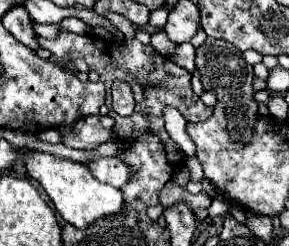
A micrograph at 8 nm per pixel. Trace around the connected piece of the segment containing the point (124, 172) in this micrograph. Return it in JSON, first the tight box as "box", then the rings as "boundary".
{"box":[88,157,132,189],"boundary":[[[110,157],[110,159],[96,159],[88,163],[92,175],[96,175],[98,181],[108,183],[116,189],[122,189],[124,183],[128,183],[128,179],[132,177],[132,167],[128,167],[128,163],[124,163],[118,157]]]}

